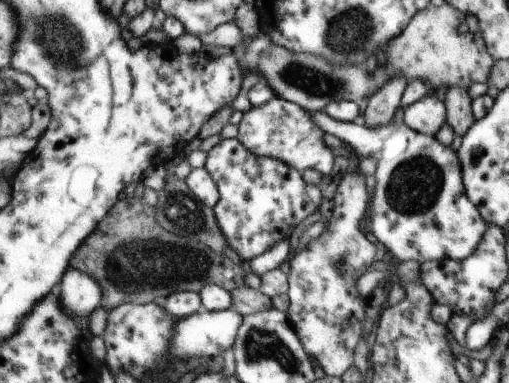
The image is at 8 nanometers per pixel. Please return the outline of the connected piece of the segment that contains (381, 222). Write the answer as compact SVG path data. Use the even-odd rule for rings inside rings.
M307 111L320 129L336 136L345 146L351 146L358 158L375 158L375 186L372 189L370 209L368 210L367 230L385 246L397 263L414 260L418 264L430 260L450 258L463 260L475 250L481 240L485 221L465 196L460 164L451 147L443 146L434 136L424 135L411 130L404 123L391 123L370 129L364 124L344 123L333 120L322 111Z

